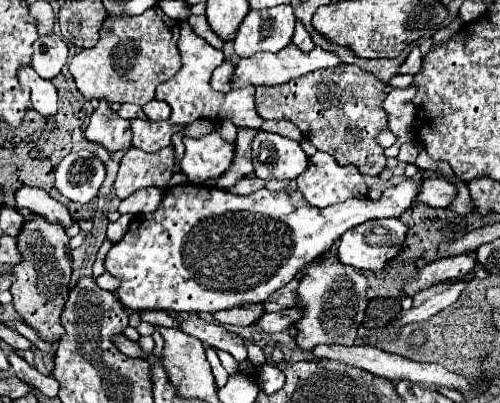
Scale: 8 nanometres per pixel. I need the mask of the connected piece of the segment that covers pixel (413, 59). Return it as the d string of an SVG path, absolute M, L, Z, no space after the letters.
M416 45L410 55L406 57L406 61L398 67L398 73L410 73L410 75L416 75L420 71L420 65L422 65L422 53L420 53L420 47Z

